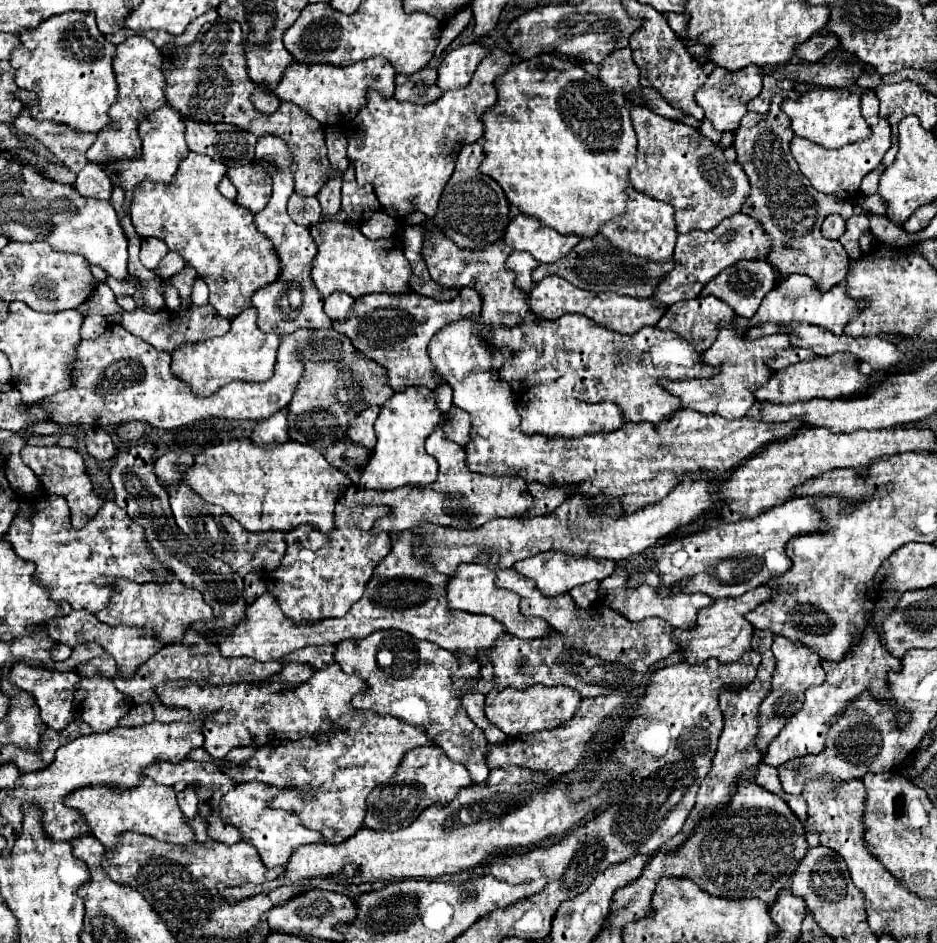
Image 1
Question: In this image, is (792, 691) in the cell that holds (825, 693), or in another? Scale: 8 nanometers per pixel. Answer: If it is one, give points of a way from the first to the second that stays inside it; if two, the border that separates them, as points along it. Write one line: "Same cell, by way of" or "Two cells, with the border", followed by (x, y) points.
Two cells, with the border (791, 719), (792, 716), (795, 716), (796, 712), (804, 705), (805, 693), (808, 691), (808, 688), (824, 683), (825, 672), (822, 666)

